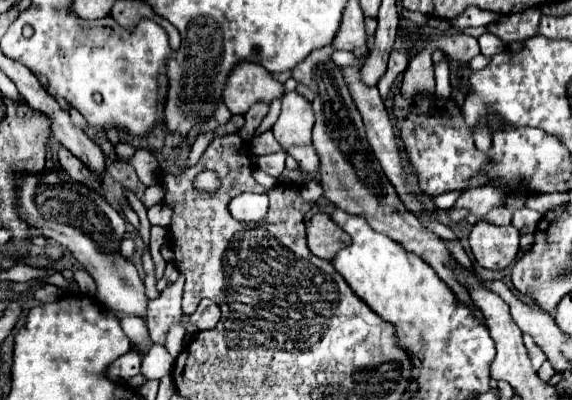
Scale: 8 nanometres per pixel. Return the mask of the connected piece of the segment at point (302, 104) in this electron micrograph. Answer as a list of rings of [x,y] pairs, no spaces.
[[[290,91],[282,97],[282,111],[272,127],[274,137],[282,145],[282,149],[290,149],[294,145],[312,145],[310,129],[314,127],[314,111],[310,109],[310,101],[300,93]]]

